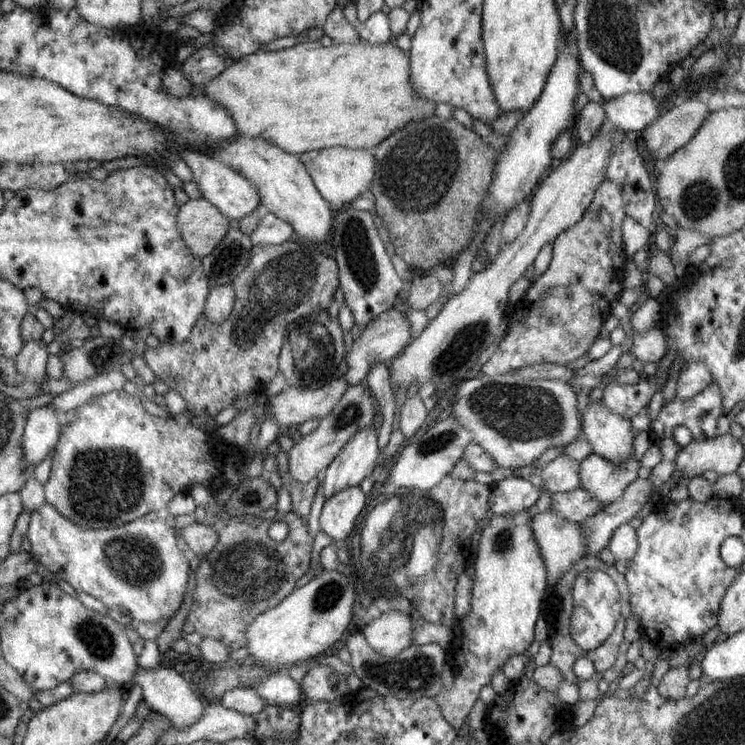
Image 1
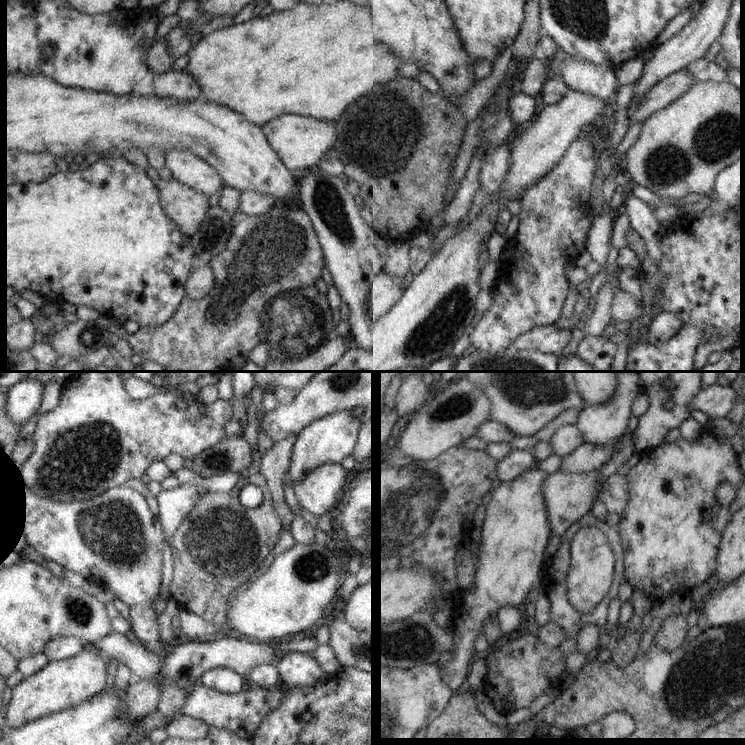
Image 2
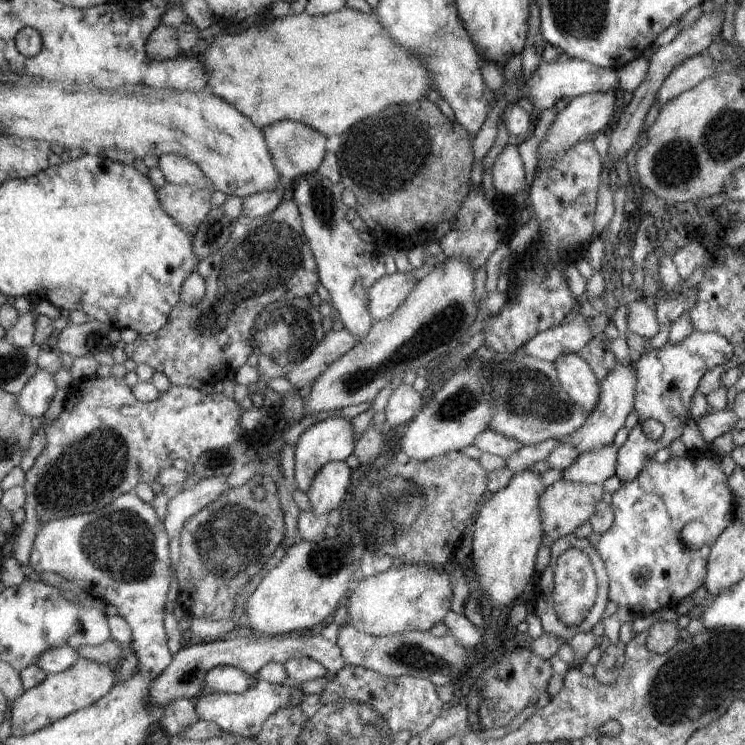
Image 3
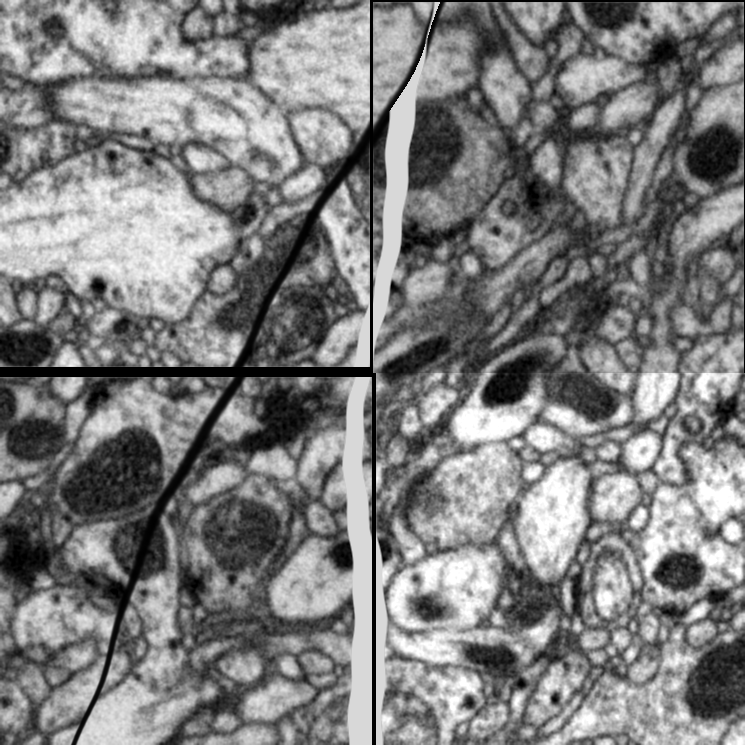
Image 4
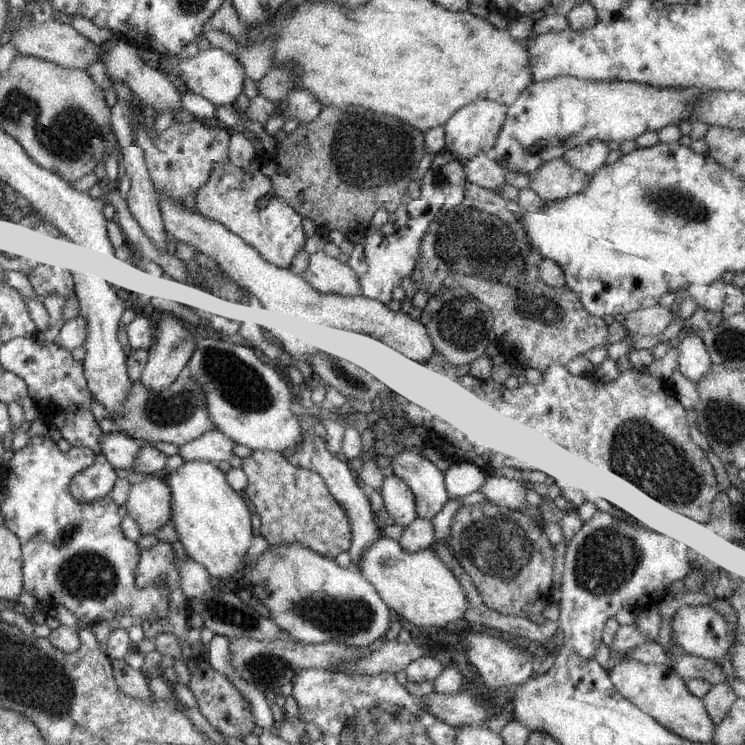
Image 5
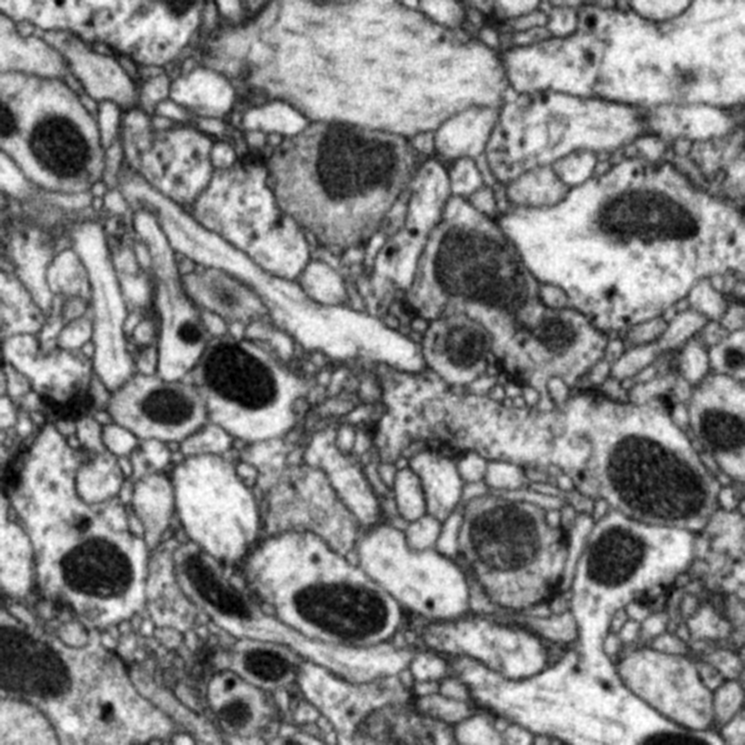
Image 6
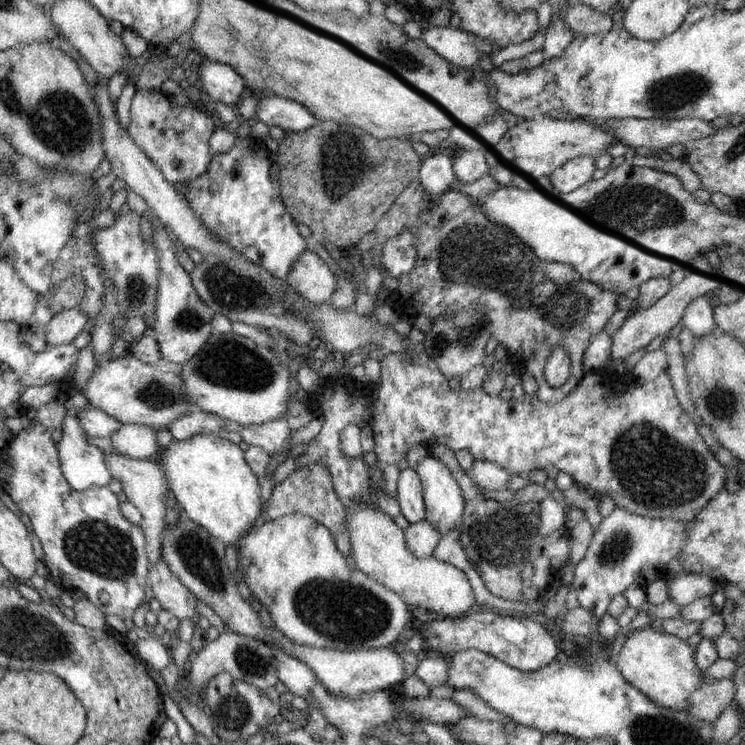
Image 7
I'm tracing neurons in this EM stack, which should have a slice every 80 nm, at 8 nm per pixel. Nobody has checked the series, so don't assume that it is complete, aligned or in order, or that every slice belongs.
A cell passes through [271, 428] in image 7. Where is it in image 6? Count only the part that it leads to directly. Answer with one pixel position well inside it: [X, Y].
[300, 498]

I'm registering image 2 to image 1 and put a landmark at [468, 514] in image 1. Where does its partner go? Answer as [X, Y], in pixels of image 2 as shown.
[473, 486]

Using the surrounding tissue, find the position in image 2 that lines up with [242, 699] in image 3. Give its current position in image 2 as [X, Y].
[239, 703]

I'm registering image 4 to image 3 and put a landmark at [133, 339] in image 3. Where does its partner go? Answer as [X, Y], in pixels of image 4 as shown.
[159, 328]

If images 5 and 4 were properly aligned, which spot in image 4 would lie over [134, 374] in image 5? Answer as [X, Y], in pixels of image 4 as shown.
[632, 366]

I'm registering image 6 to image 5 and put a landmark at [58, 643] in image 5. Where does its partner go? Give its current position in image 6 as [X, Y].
[69, 639]

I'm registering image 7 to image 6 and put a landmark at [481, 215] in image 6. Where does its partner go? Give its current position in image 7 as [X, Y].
[489, 205]

